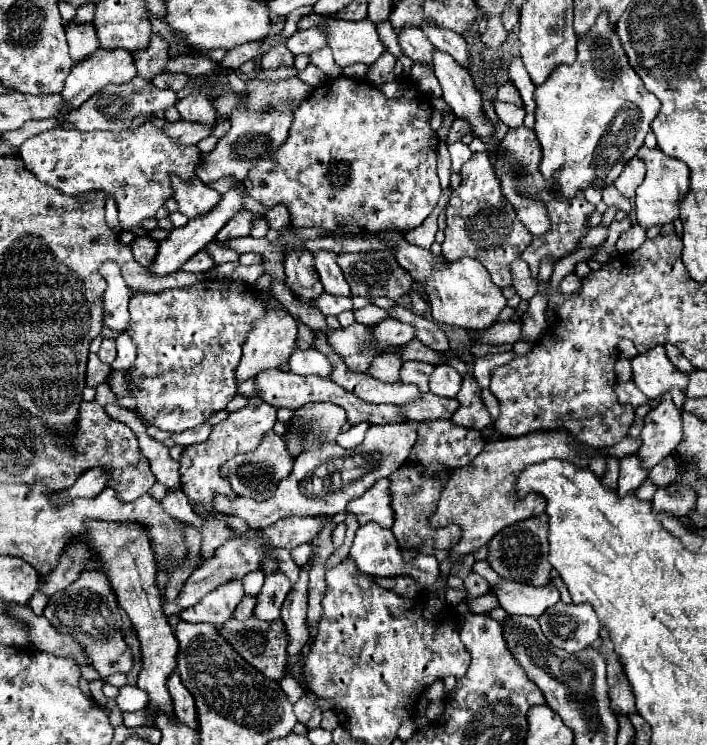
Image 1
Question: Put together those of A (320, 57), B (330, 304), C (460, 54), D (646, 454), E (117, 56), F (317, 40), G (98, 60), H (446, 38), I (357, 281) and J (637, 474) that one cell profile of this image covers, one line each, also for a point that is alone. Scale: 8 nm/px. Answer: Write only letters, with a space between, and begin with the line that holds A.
A
B
C H
D
E G
F
I
J

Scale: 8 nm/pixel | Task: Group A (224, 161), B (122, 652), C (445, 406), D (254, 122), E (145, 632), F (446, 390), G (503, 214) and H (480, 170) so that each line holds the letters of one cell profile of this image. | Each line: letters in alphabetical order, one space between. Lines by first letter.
A D
B
C
E
F
G H

